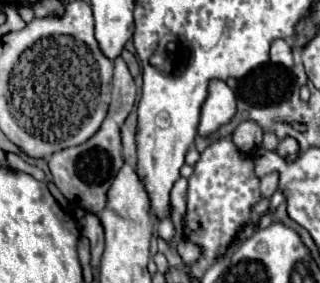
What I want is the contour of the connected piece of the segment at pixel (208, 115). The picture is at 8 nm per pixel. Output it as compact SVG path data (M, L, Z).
M213 79L209 83L207 99L201 107L201 119L197 133L201 137L209 137L219 131L223 125L231 123L235 117L235 93L229 89L225 81Z

